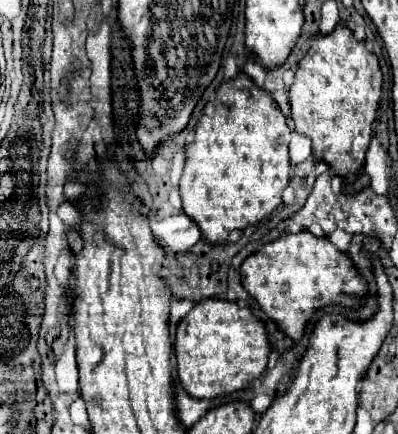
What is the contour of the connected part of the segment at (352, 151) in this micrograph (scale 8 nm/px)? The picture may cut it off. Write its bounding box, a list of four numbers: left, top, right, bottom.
[288,24,382,176]

